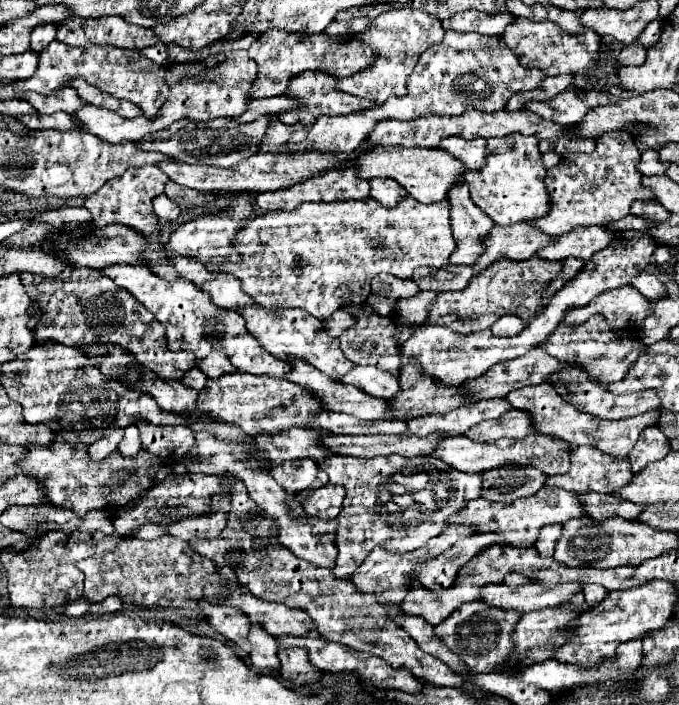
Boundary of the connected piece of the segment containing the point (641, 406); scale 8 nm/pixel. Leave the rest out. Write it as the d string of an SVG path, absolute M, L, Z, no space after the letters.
M568 367L566 371L560 371L558 375L554 375L552 385L556 387L558 395L562 395L562 399L566 399L566 403L574 405L578 411L582 413L590 413L596 415L600 419L626 419L626 417L634 417L652 409L662 407L658 391L636 391L636 393L628 393L628 395L614 395L608 387L608 383L590 379L588 371L584 369L576 369L576 367Z

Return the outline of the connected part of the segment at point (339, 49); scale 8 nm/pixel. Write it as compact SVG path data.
M270 29L262 33L250 45L248 53L250 53L250 59L254 59L258 65L258 77L254 81L254 87L250 89L250 95L254 95L254 99L284 95L290 81L298 73L304 73L304 71L326 71L338 77L350 77L370 67L370 63L374 63L376 59L376 53L372 51L368 43L350 35L336 35L336 37L326 37L322 33L294 35L294 33L278 31L278 29Z

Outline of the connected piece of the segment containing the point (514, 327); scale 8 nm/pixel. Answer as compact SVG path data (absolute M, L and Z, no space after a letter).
M504 315L502 319L498 319L490 329L494 335L498 337L514 337L518 335L518 331L522 331L526 327L526 323L514 315Z

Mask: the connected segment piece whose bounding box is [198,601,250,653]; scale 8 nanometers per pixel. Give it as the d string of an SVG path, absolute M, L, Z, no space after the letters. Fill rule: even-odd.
M200 601L198 609L208 617L212 627L222 633L228 641L240 645L246 653L250 649L248 643L248 631L250 631L250 619L232 605L214 605L210 601Z

